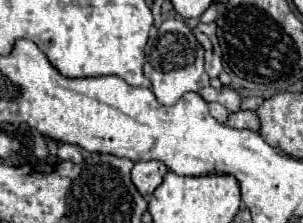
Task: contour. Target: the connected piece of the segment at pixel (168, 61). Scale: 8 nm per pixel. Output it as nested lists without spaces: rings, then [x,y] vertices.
[[[166,20],[158,28],[156,38],[146,48],[144,76],[150,80],[156,100],[164,106],[172,106],[182,94],[200,92],[210,84],[210,78],[204,72],[204,48],[182,20]]]

